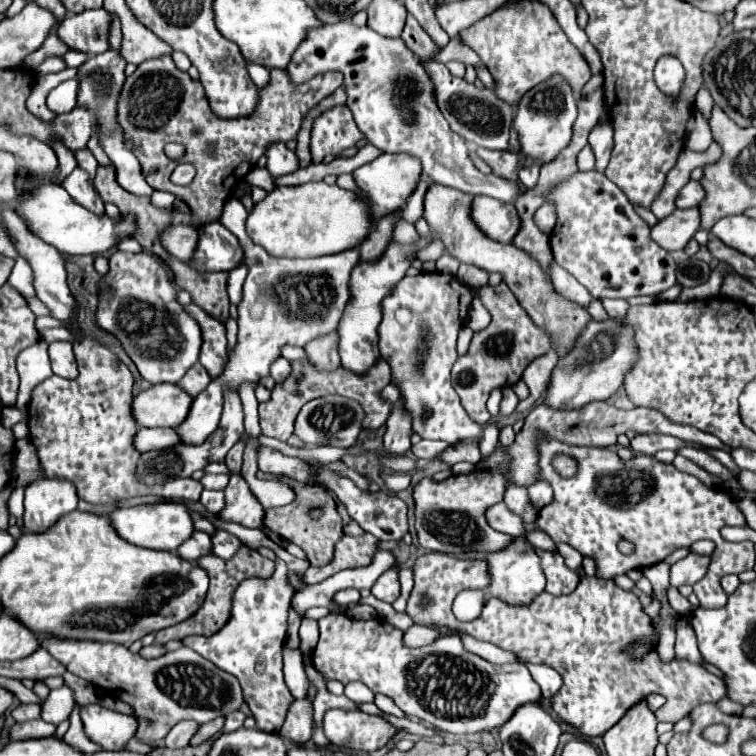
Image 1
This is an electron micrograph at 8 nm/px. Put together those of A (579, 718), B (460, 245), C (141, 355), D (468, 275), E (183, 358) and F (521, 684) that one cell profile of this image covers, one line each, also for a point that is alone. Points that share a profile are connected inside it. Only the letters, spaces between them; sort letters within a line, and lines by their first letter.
A
B
C E
D
F

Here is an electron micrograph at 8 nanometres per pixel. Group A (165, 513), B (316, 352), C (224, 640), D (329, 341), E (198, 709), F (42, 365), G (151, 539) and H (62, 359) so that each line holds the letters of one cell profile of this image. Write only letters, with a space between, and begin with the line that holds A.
A G
B D
C
E
F
H

